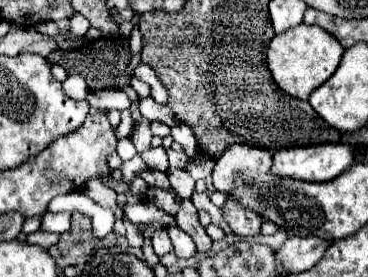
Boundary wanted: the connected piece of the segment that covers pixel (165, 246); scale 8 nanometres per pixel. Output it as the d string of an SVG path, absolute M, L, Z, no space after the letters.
M157 228L157 230L153 232L153 250L155 250L157 256L171 252L171 240L169 240L165 228Z

